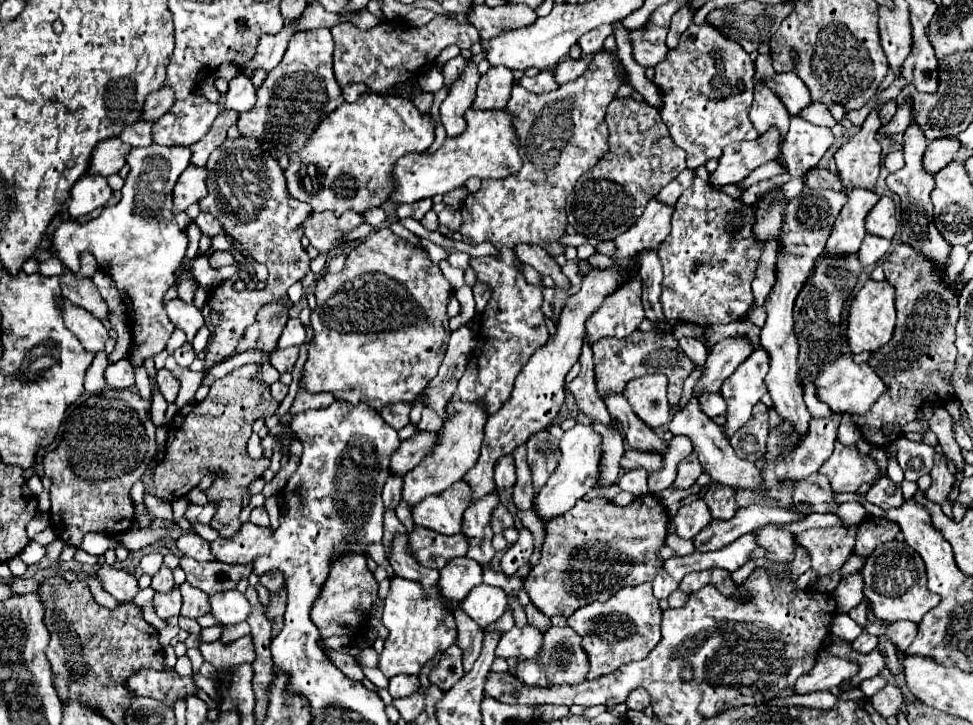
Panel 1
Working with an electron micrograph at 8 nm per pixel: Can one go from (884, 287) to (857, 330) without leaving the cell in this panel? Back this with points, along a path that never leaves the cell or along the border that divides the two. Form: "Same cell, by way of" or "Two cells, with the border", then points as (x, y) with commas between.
Same cell, by way of (872, 311)

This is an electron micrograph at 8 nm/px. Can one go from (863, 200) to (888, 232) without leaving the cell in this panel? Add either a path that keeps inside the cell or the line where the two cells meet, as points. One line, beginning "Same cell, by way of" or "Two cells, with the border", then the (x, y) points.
Two cells, with the border (867, 233), (865, 229), (866, 216), (868, 215), (868, 212), (870, 212), (870, 210), (872, 210), (872, 208), (880, 201), (881, 197)

